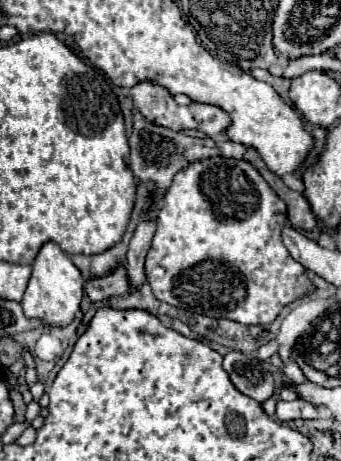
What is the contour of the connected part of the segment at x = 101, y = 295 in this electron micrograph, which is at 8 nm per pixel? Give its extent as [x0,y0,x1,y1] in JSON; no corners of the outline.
[86,266,130,302]

